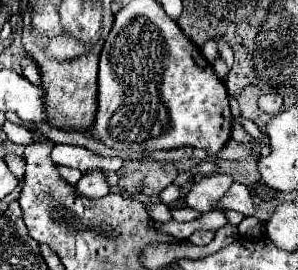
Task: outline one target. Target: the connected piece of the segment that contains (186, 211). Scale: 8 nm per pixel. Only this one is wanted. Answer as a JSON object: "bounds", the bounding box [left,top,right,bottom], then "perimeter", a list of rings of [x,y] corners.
{"bounds":[171,206,201,222],"perimeter":[[[171,206],[171,216],[173,220],[179,220],[179,222],[191,222],[191,220],[197,220],[201,218],[201,212],[189,208],[189,206]]]}

